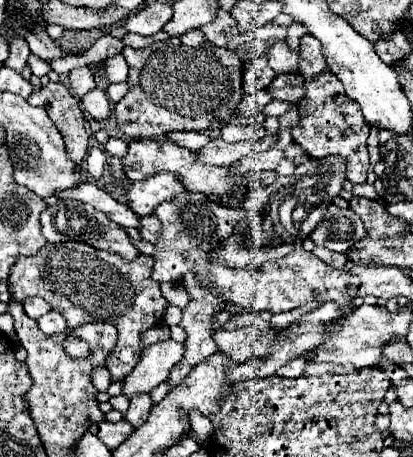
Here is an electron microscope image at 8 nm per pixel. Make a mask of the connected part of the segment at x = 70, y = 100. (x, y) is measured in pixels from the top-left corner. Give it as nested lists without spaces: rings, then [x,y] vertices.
[[[50,82],[44,90],[34,92],[28,102],[32,106],[46,108],[48,116],[54,120],[66,142],[70,160],[74,160],[74,164],[80,168],[84,156],[88,154],[88,134],[84,130],[84,116],[78,98],[62,82]]]

